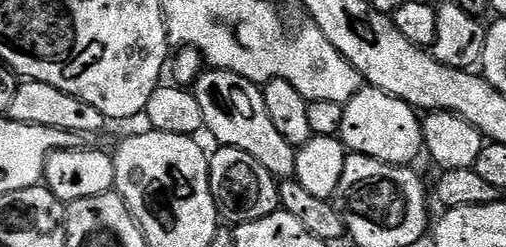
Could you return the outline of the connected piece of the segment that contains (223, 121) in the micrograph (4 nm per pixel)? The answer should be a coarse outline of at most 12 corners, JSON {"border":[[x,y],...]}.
{"border":[[208,69],[194,93],[204,131],[250,153],[278,181],[297,148],[266,113],[264,92]]}

